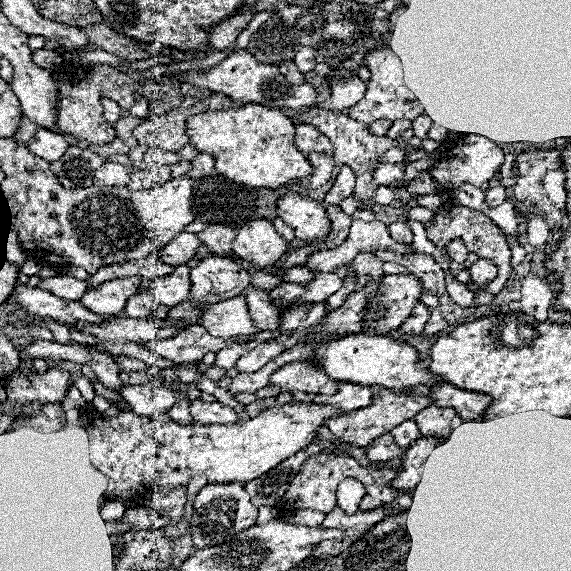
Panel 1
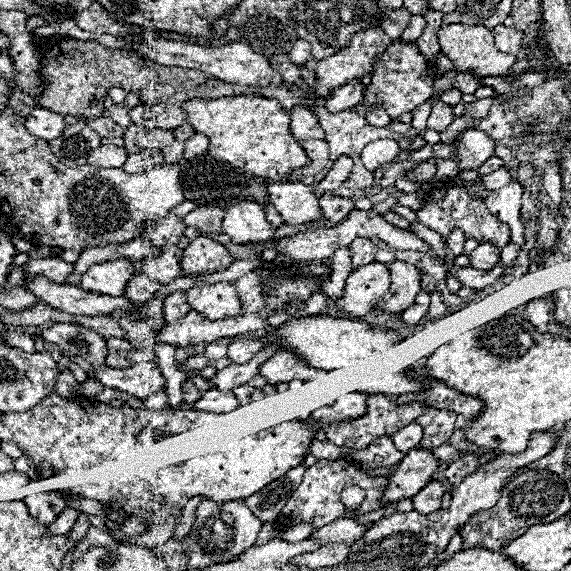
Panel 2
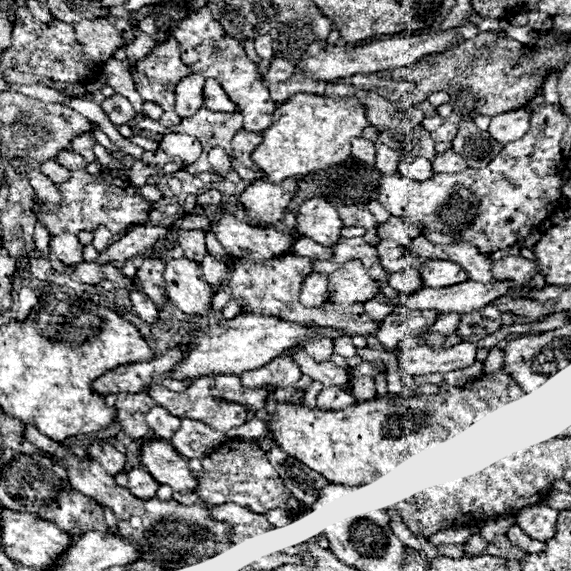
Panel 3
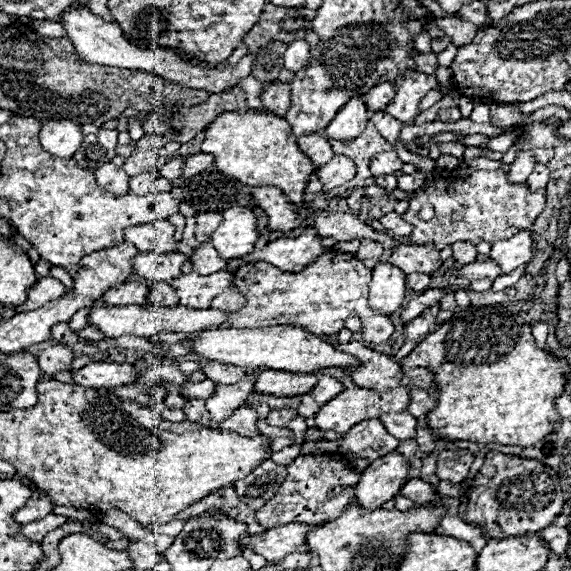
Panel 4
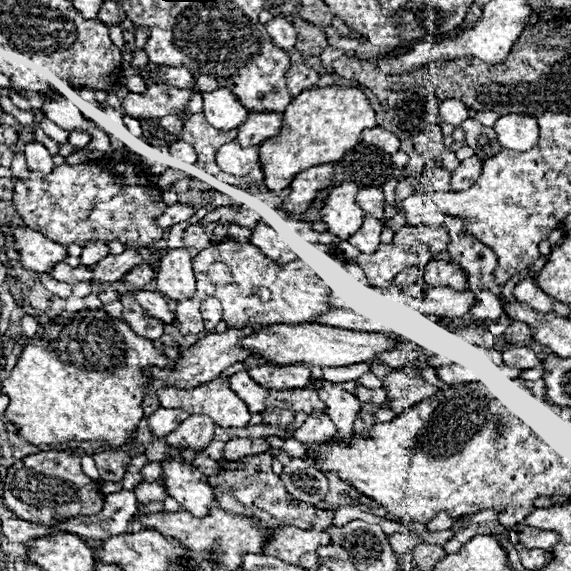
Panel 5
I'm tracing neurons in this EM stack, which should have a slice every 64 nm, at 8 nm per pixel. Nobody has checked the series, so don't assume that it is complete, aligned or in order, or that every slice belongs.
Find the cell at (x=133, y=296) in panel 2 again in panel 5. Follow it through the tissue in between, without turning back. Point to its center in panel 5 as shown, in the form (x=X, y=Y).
(x=412, y=276)

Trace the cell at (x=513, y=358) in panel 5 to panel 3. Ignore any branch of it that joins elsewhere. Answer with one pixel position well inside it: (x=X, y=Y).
(x=494, y=360)

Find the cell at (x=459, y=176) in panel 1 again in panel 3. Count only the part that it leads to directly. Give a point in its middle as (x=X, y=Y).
(x=82, y=144)

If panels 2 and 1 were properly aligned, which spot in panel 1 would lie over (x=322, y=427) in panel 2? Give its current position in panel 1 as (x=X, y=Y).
(x=318, y=417)

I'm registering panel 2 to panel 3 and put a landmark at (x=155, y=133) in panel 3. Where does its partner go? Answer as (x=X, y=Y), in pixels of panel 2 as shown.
(x=405, y=138)

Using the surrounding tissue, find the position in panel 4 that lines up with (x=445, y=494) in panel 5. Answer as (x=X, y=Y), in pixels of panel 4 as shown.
(x=115, y=491)

